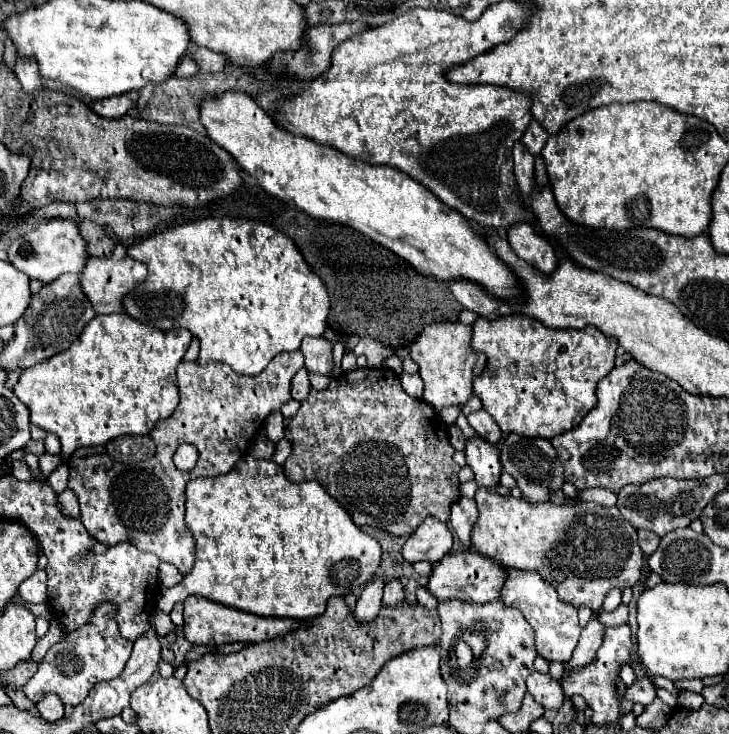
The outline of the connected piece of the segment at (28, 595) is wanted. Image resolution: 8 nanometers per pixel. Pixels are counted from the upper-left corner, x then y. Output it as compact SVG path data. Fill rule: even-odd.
M35 571L29 579L25 579L19 587L19 597L23 603L37 605L47 601L47 575L45 571Z

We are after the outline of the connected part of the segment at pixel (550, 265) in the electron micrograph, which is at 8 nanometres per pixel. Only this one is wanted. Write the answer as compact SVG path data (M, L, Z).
M513 223L507 229L507 241L515 255L543 273L551 273L557 267L557 255L551 243L531 225L531 223Z

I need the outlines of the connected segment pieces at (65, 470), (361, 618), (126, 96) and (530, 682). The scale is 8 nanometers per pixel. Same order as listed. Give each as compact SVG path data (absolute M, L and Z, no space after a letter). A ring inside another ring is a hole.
M63 463L63 465L59 465L53 473L51 473L51 477L47 479L47 483L57 491L57 493L61 493L65 487L67 487L67 483L69 483L69 467Z
M377 579L373 583L369 583L363 593L357 599L357 607L355 607L355 619L359 623L369 623L375 619L375 615L381 609L381 597L383 597L383 581Z
M135 91L117 95L117 97L99 99L99 101L93 101L93 111L107 119L119 119L119 117L127 115L127 111L137 105L137 99L139 99L139 93L135 93Z
M537 671L527 677L527 691L545 711L557 711L565 701L561 683L551 675L541 675Z

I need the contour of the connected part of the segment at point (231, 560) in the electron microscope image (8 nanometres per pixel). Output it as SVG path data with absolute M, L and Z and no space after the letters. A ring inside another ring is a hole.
M247 455L227 475L191 479L185 495L185 523L195 537L195 565L181 583L161 591L157 609L163 613L171 613L175 603L183 601L187 595L199 595L263 617L307 621L321 615L333 595L345 597L347 593L359 591L375 575L381 563L379 541L363 533L321 483L289 483L281 465L275 461Z

